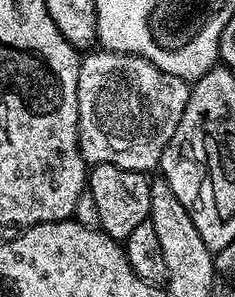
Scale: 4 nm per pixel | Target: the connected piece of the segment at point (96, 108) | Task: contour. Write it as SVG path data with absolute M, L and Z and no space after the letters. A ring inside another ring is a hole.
M92 51L80 62L78 71L78 135L85 162L93 165L113 165L147 174L160 164L160 156L182 120L189 95L189 82L170 75L146 58L133 53Z

